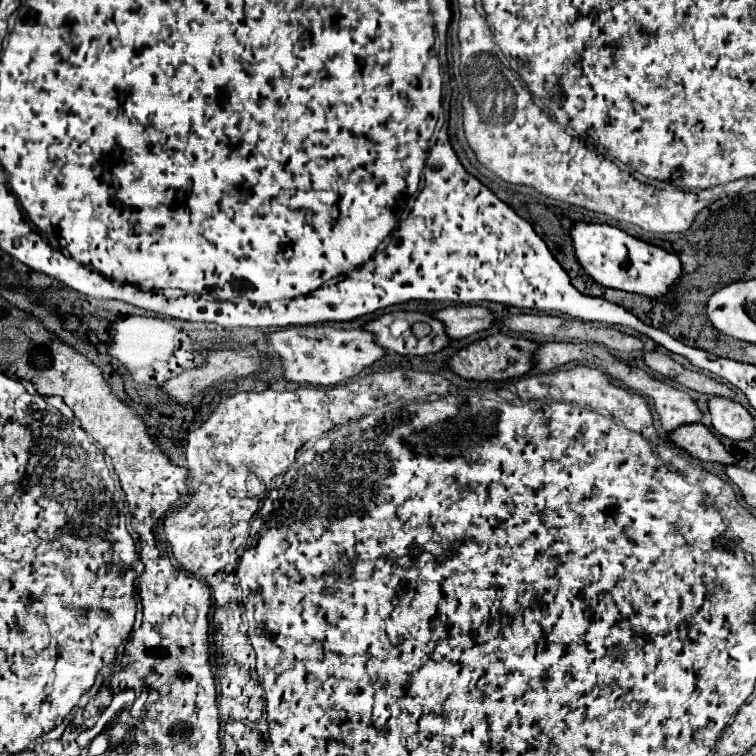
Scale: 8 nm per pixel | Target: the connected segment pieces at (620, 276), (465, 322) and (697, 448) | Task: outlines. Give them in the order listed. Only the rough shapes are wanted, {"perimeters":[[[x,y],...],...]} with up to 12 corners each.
{"perimeters":[[[574,222],[578,264],[596,284],[662,298],[676,254],[616,226]],[[448,306],[432,314],[454,338],[486,330],[480,306]],[[682,424],[670,440],[702,462],[734,462],[704,424]]]}

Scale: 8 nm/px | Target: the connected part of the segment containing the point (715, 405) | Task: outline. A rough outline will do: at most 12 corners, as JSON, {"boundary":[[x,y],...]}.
{"boundary":[[710,396],[712,426],[732,440],[754,434],[750,412]]}

